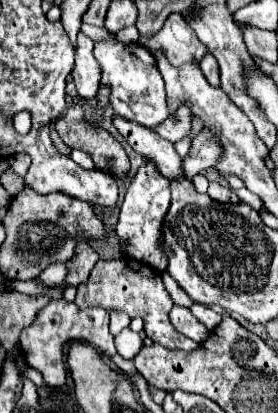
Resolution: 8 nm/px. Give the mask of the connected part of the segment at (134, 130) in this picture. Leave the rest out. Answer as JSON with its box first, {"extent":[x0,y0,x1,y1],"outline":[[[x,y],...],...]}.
{"extent":[115,116,185,180],"outline":[[[119,116],[115,118],[115,126],[127,138],[127,142],[131,144],[131,148],[135,152],[139,152],[145,158],[155,160],[157,168],[161,170],[161,174],[165,178],[169,178],[169,180],[185,178],[183,162],[181,162],[179,154],[175,152],[175,146],[169,140],[161,138],[159,134],[155,134],[149,128],[141,128],[139,124],[131,124],[129,120],[121,120]]]}

